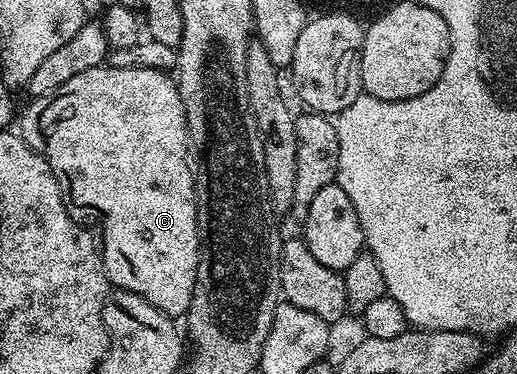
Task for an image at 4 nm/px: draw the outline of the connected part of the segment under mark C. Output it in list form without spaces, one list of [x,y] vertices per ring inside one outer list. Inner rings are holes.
[[[100,66],[93,70],[85,70],[85,74],[77,74],[77,78],[69,78],[65,86],[61,86],[51,96],[36,96],[31,105],[23,112],[19,120],[18,131],[24,142],[45,158],[45,162],[53,170],[63,195],[69,214],[84,226],[99,224],[98,235],[101,237],[101,255],[103,268],[107,271],[108,285],[116,289],[132,292],[145,298],[157,310],[161,310],[172,318],[183,318],[187,315],[187,307],[193,294],[193,286],[197,278],[199,265],[199,223],[195,209],[195,177],[189,163],[189,145],[187,142],[187,119],[185,106],[181,102],[179,85],[166,72],[149,70],[148,68],[113,68]]]

